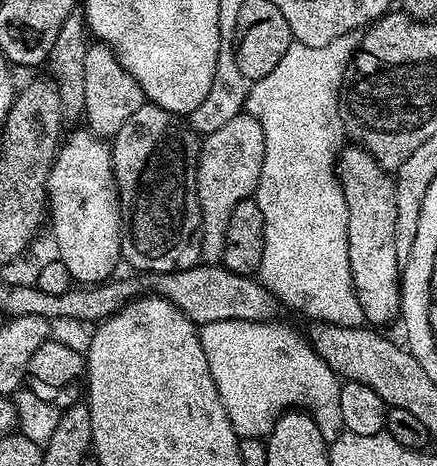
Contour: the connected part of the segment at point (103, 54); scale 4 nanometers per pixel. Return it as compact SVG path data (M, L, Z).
M101 42L89 45L84 54L83 74L84 96L81 103L86 105L89 131L96 136L113 138L120 130L120 126L124 126L124 122L128 122L128 118L132 118L132 114L136 114L136 110L140 110L140 106L144 103L140 86L136 78L132 78L132 74L128 74L128 70L120 66L113 50Z

